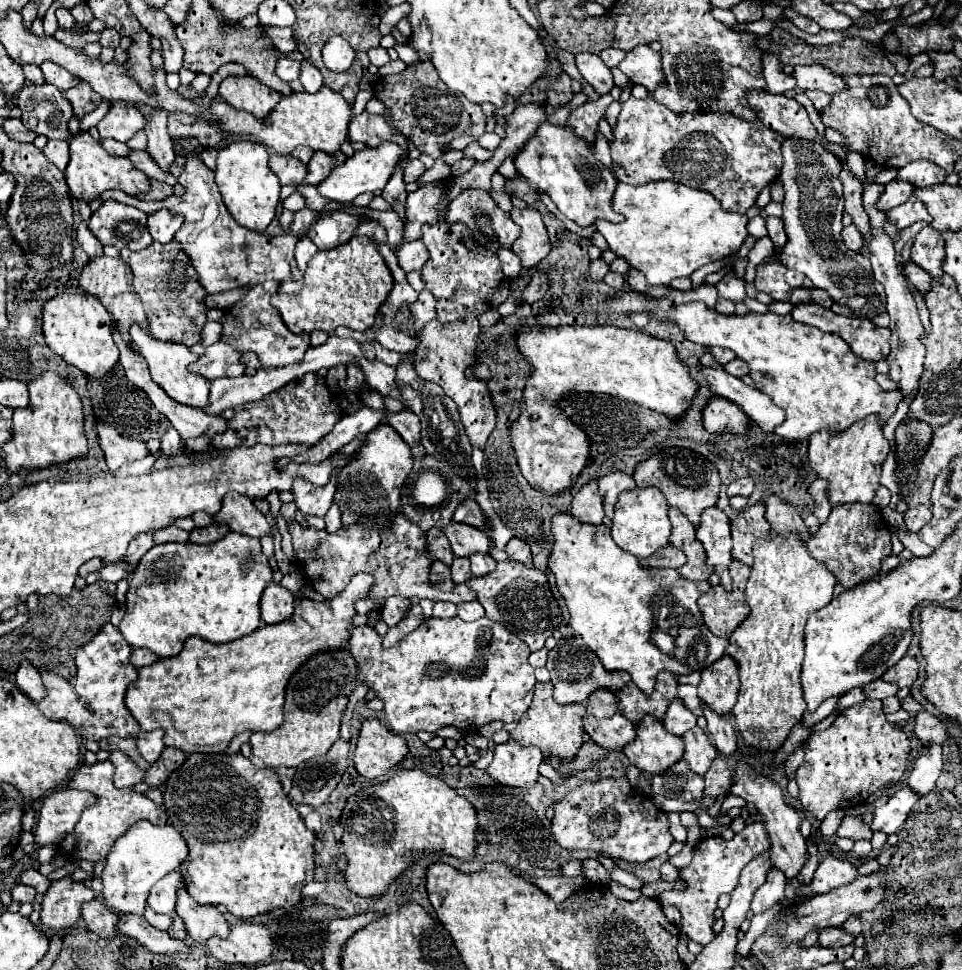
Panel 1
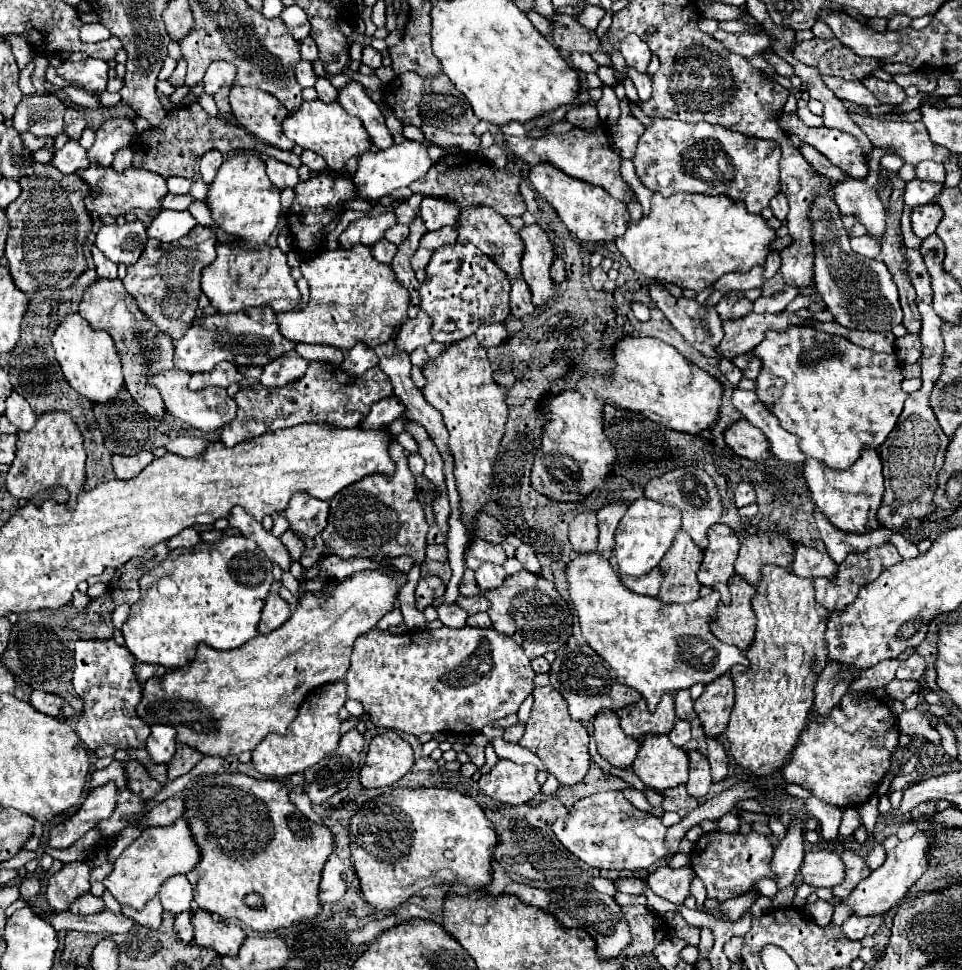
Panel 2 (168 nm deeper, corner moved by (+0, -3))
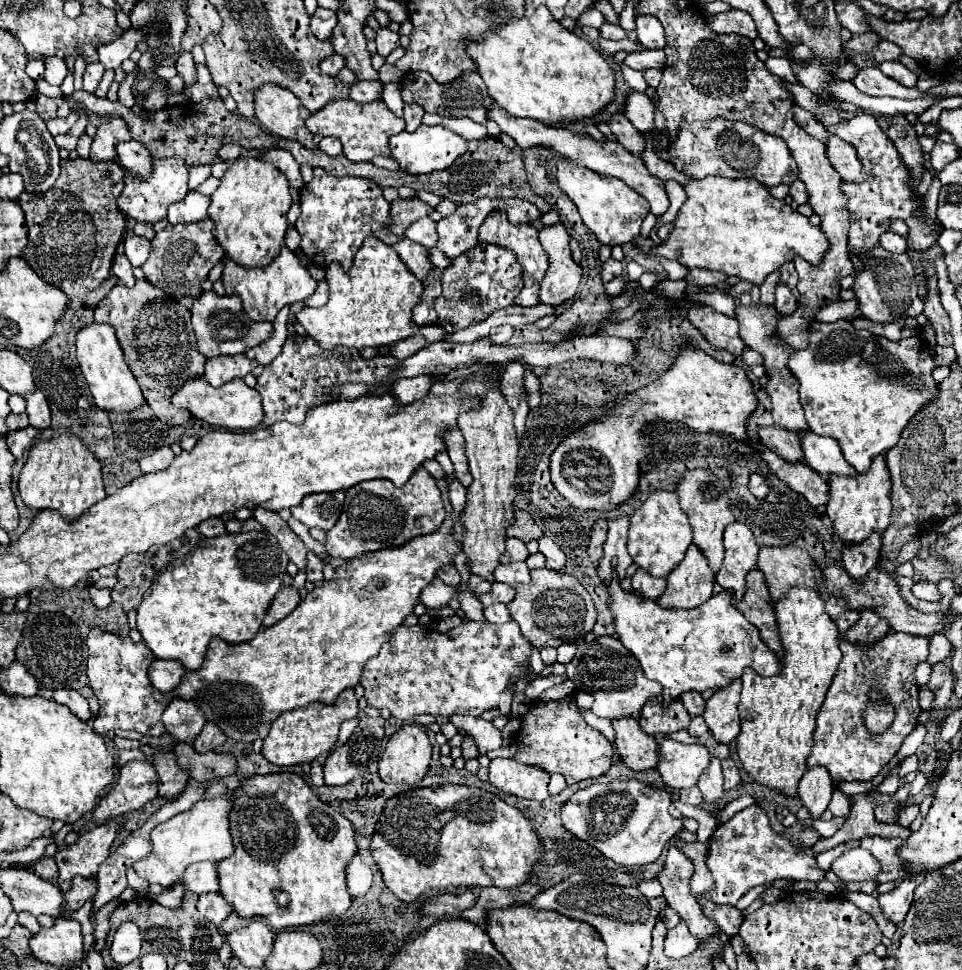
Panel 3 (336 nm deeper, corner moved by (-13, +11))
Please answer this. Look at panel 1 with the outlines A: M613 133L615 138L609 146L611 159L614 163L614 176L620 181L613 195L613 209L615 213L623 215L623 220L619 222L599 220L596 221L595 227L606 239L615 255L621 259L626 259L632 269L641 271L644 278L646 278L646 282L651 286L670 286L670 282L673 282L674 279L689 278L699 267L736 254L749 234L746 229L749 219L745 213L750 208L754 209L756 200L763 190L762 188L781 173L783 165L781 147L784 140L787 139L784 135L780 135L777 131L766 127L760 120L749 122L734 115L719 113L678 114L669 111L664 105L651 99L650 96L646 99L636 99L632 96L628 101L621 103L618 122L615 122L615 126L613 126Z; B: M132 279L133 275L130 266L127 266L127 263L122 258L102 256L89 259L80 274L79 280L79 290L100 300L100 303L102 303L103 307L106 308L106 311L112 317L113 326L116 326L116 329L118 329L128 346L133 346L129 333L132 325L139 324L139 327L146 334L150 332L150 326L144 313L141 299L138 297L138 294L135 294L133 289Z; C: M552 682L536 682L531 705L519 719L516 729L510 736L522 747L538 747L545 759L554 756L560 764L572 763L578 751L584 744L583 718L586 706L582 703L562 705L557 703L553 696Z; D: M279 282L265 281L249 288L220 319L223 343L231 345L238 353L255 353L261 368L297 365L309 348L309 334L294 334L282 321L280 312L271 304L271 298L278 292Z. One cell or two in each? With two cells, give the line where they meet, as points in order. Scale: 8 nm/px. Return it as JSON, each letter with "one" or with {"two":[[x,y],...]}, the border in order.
{"A":{"two":[[620,182],[641,184],[674,180],[693,188],[707,190],[724,210],[744,214]]},"B":"one","C":"one","D":"one"}

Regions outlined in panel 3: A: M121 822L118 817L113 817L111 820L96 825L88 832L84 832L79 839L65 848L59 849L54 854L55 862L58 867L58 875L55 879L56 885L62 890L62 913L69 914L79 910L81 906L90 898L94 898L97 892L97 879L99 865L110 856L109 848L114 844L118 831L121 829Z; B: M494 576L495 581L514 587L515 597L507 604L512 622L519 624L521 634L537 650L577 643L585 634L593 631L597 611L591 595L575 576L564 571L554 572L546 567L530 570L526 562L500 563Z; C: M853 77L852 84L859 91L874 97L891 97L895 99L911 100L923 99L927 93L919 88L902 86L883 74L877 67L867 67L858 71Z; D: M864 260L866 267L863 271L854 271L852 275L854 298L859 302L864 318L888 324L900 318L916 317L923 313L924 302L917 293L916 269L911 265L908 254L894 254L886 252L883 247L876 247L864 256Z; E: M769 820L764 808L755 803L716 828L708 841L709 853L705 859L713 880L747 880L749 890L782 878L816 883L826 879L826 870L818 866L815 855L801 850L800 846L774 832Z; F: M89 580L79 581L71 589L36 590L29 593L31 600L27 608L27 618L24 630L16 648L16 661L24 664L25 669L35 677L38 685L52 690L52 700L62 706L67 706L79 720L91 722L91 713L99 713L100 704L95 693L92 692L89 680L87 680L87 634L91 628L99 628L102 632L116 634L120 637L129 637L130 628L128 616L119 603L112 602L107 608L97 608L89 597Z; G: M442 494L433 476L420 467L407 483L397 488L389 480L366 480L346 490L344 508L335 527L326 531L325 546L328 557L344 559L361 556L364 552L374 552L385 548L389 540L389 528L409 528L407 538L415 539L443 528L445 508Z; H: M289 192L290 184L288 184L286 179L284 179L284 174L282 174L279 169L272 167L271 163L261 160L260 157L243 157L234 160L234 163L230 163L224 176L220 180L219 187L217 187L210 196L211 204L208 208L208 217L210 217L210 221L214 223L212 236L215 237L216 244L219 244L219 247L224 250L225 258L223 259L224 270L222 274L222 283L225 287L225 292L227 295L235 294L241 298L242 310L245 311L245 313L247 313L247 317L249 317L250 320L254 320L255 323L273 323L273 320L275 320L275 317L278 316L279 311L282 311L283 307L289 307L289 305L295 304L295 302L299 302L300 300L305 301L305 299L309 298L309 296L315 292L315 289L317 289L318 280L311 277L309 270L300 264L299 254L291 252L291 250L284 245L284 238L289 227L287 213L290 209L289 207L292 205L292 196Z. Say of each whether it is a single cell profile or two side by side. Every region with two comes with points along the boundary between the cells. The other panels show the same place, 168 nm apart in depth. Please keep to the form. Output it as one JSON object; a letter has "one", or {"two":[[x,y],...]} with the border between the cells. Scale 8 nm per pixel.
{"A":{"two":[[95,877],[88,878],[75,875],[71,879],[70,887],[62,892]]},"B":{"two":[[530,570],[530,582],[516,583],[514,586]]},"C":"one","D":"one","E":"one","F":{"two":[[53,691],[61,687],[78,691],[85,698],[91,712]]},"G":"one","H":{"two":[[284,245],[271,263],[264,267],[242,267],[235,261],[225,258]]}}

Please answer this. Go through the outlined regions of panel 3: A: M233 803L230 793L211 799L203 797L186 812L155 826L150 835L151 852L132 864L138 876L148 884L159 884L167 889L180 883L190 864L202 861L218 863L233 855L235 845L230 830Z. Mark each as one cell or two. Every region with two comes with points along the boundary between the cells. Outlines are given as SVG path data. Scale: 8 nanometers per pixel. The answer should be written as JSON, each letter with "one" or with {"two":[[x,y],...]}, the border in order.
{"A":"one"}

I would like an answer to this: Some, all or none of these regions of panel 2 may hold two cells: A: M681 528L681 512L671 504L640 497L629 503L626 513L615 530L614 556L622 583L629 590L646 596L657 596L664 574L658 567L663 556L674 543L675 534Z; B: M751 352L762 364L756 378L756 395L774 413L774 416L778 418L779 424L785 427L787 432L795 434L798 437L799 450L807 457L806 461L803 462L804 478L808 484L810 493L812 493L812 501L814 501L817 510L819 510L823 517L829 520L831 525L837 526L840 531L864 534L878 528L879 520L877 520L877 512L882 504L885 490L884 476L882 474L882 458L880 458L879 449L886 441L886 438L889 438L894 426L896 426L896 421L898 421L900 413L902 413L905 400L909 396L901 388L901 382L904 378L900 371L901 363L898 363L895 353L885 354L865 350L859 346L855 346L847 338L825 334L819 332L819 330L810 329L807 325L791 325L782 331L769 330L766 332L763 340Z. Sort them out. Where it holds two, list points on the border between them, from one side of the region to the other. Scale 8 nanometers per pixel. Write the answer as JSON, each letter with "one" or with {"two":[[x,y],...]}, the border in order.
{"A":{"two":[[657,567],[639,576],[621,575]]},"B":{"two":[[878,449],[866,447],[849,467],[845,469],[837,469],[820,459],[807,457]]}}

